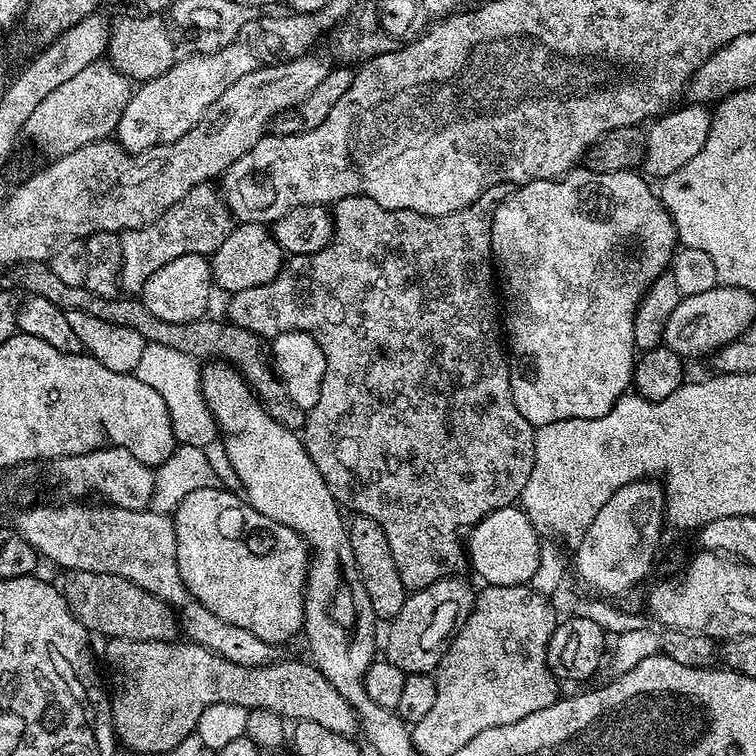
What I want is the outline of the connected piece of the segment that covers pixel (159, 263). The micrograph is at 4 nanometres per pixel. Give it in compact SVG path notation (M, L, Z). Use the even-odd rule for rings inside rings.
M212 182L194 186L194 190L186 194L186 198L174 202L174 206L170 206L170 210L166 210L166 214L162 214L154 222L119 233L122 246L119 287L128 294L143 293L146 278L150 278L154 270L166 266L166 262L174 262L174 258L182 258L182 254L211 257L218 246L226 242L233 227L234 217L221 189Z

